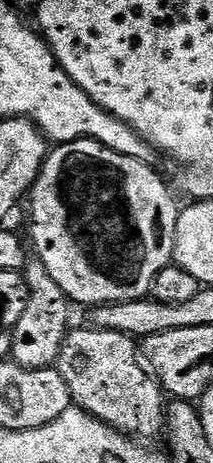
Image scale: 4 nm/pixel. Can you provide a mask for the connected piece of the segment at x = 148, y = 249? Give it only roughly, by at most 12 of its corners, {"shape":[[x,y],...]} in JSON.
{"shape":[[56,144],[36,258],[89,309],[149,295],[179,203],[143,159]]}

